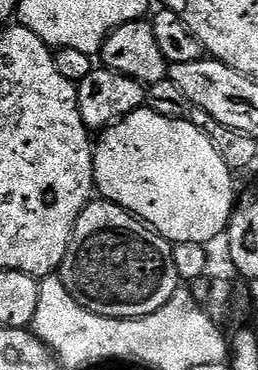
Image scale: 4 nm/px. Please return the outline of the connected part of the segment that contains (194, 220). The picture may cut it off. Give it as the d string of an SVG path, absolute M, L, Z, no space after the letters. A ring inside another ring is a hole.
M145 106L103 129L99 136L94 144L92 165L96 175L94 188L103 199L132 213L172 244L198 242L208 246L215 236L225 235L238 200L238 192L232 189L234 172L222 162L222 154L214 150L210 138L193 126L191 120L163 117Z

